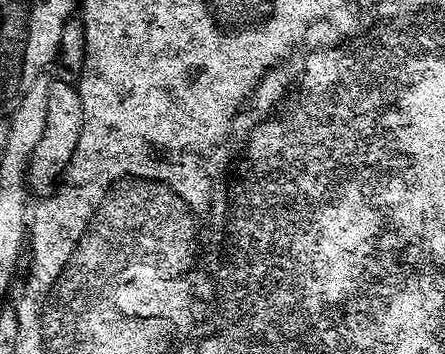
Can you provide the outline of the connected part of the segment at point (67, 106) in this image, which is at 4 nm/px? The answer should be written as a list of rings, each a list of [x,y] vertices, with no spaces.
[[[51,81],[51,93],[47,100],[47,124],[43,128],[43,136],[39,145],[29,161],[29,167],[25,173],[25,180],[30,195],[42,199],[48,194],[56,193],[57,179],[65,177],[65,171],[69,168],[71,156],[77,153],[79,132],[83,132],[83,100],[79,96],[76,85],[72,81]]]

